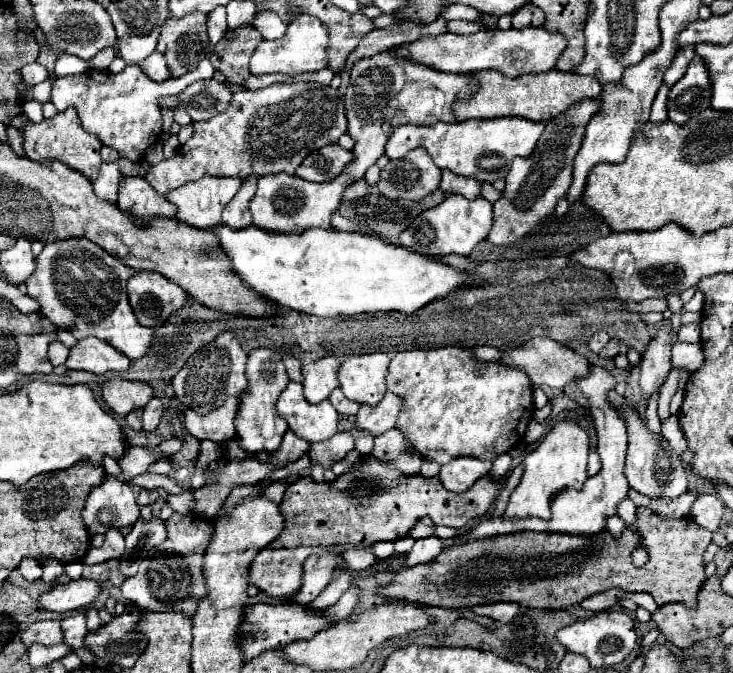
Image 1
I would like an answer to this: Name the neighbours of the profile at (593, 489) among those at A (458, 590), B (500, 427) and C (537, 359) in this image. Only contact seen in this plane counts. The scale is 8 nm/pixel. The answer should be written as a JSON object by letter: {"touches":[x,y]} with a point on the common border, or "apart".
{"A":{"touches":[539,532]},"B":"apart","C":{"touches":[587,373]}}

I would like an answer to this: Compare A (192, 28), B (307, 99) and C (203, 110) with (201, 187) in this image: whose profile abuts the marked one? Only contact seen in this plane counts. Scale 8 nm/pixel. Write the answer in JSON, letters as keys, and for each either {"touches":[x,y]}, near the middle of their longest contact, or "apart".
{"A":"apart","B":{"touches":[202,177]},"C":"apart"}

